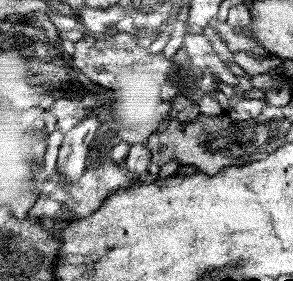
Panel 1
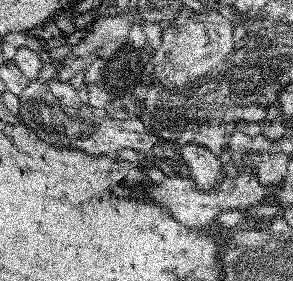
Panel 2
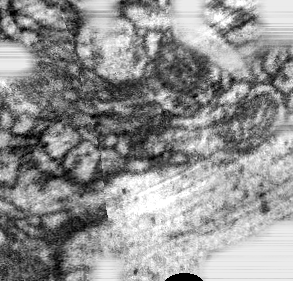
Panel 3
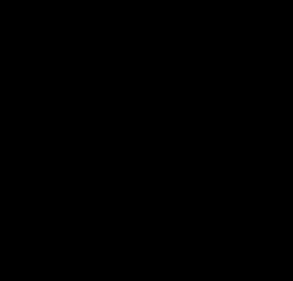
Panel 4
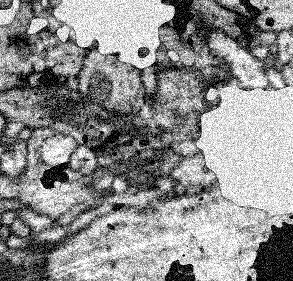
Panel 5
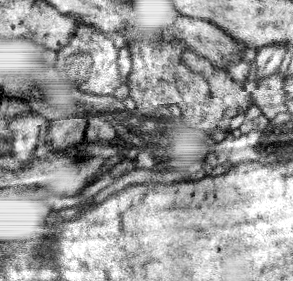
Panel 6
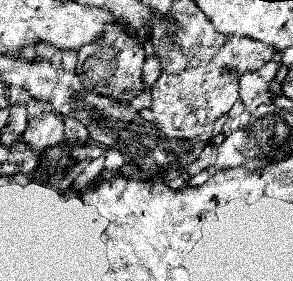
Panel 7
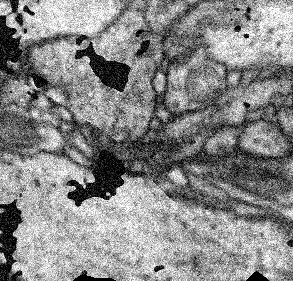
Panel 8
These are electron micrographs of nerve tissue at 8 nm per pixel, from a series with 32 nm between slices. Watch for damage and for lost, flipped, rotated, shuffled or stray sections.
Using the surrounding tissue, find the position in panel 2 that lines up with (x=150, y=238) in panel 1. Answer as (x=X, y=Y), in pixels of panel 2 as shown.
(x=119, y=262)

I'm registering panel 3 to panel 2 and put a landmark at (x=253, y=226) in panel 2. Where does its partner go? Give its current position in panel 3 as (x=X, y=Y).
(x=27, y=232)

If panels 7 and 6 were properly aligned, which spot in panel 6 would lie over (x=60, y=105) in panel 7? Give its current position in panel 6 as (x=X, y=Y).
(x=38, y=105)

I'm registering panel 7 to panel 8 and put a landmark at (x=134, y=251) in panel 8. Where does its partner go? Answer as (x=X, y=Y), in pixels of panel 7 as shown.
(x=152, y=262)

